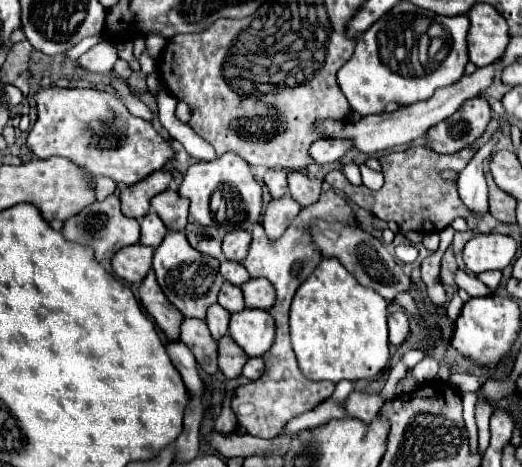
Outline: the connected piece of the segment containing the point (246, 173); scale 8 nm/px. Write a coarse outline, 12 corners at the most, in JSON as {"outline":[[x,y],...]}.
{"outline":[[228,152],[188,168],[178,194],[190,216],[214,226],[210,196],[232,184],[246,220],[262,212],[262,188],[250,166]]}

